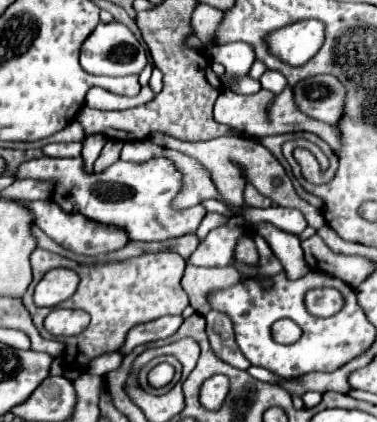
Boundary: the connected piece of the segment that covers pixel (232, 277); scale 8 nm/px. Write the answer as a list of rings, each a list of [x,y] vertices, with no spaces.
[[[186,265],[182,287],[190,297],[190,305],[196,309],[196,313],[206,315],[212,307],[208,303],[208,295],[214,291],[222,291],[228,285],[236,285],[242,279],[240,271],[236,267],[224,267],[224,269],[202,269],[194,265]]]

